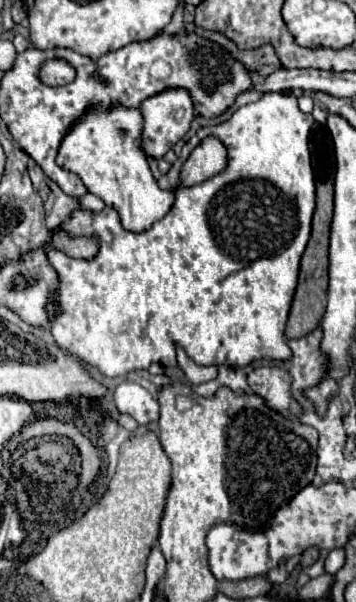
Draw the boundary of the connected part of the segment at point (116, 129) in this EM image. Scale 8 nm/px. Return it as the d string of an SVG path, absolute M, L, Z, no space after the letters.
M114 102L106 110L104 108L86 110L86 114L80 116L66 132L66 136L60 144L56 162L58 162L58 166L66 168L68 172L78 174L90 194L100 196L106 202L106 206L112 206L114 210L118 210L122 226L126 230L132 230L132 232L148 230L156 220L164 218L168 214L168 210L172 208L172 202L175 199L174 190L158 188L158 184L150 172L150 166L146 162L146 154L142 152L142 112L140 112L140 108L126 108L118 102Z

